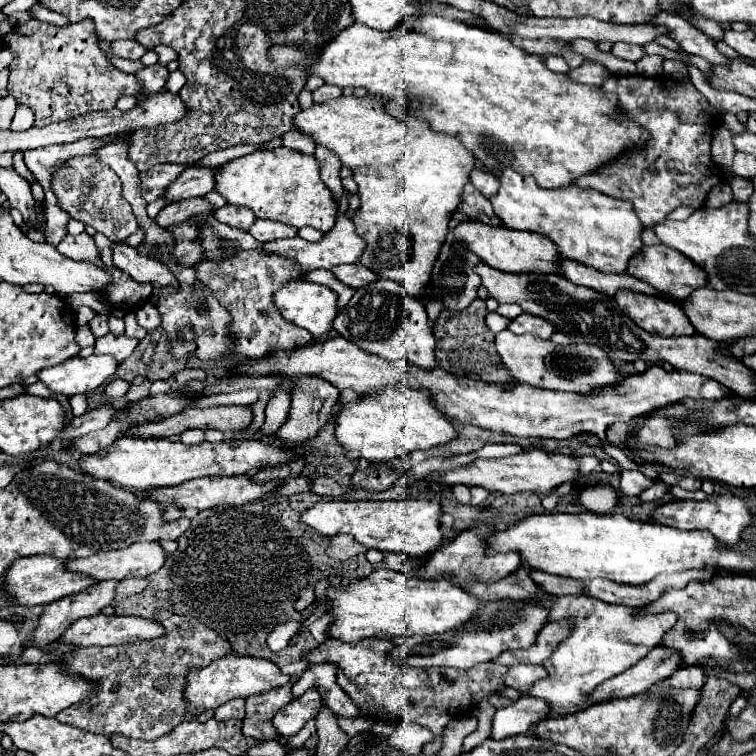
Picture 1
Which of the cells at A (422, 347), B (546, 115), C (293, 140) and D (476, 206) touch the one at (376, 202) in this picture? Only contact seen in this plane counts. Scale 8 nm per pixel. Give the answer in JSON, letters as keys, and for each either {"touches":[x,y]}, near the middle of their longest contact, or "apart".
{"A":{"touches":[401,285]},"B":{"touches":[426,122]},"C":{"touches":[305,134]},"D":{"touches":[461,194]}}

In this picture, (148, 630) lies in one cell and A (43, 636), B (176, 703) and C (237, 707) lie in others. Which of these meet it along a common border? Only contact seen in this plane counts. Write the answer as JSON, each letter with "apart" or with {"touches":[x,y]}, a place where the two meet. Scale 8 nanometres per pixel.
{"A":{"touches":[76,620]},"B":{"touches":[124,643]},"C":"apart"}

